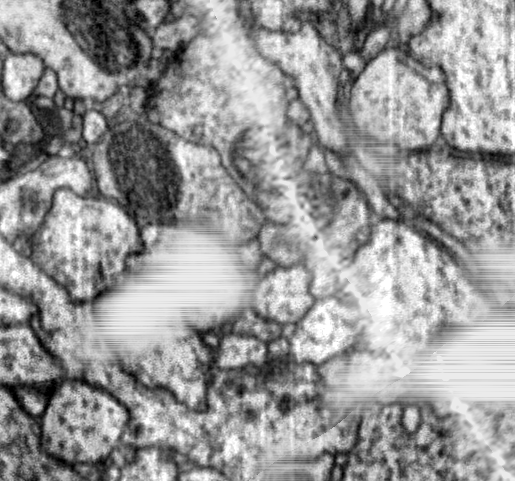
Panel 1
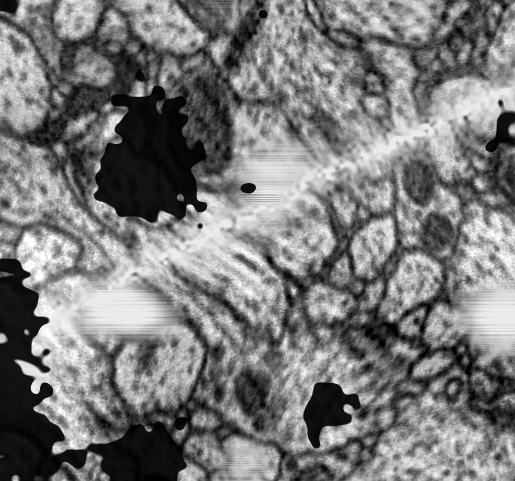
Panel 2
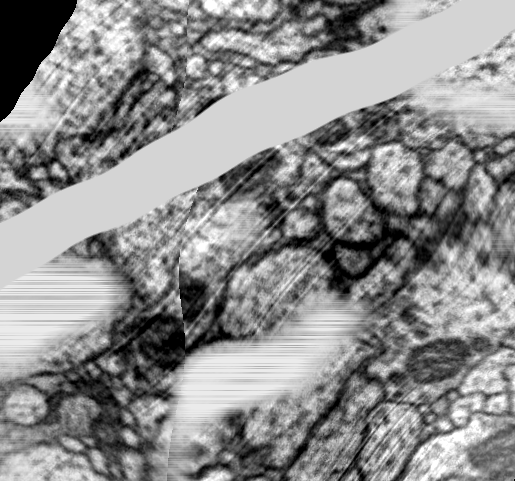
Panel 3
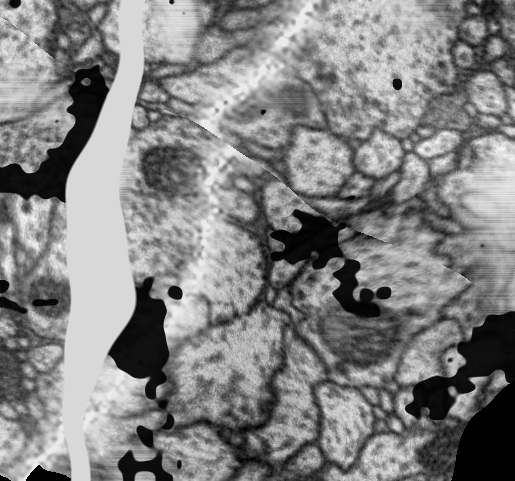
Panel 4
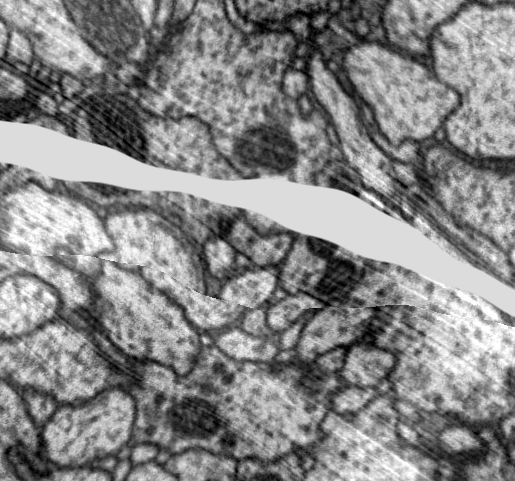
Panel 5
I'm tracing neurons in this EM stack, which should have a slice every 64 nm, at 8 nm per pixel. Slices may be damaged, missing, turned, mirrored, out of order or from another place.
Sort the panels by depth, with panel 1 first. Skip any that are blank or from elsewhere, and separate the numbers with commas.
1, 2, 5, 3, 4

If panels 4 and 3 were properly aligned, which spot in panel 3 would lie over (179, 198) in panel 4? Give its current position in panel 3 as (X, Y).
(251, 201)

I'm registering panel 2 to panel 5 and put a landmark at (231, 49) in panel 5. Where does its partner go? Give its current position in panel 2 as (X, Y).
(305, 45)

